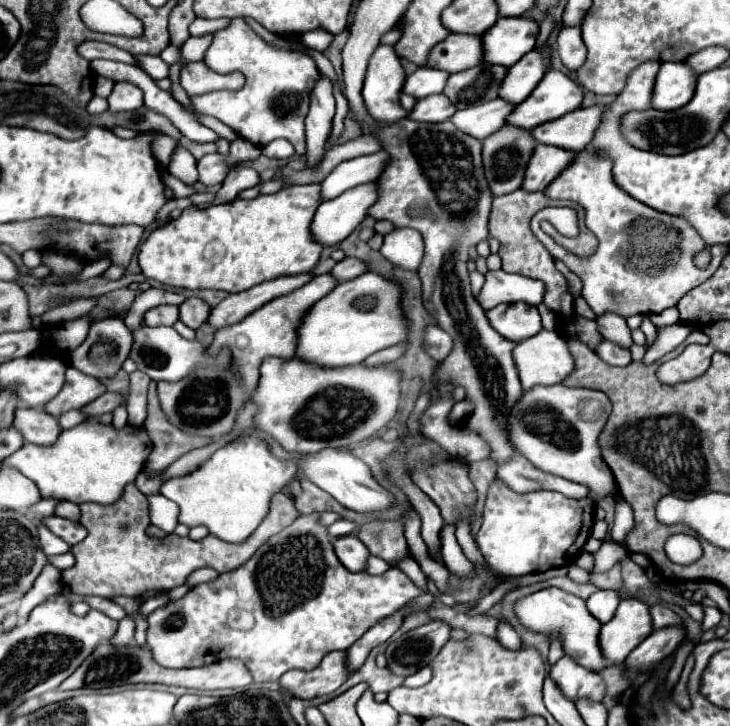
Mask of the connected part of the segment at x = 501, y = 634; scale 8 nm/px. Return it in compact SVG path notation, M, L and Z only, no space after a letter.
M500 624L500 628L498 628L498 642L502 646L506 646L508 650L520 650L520 646L522 646L518 634L508 624Z

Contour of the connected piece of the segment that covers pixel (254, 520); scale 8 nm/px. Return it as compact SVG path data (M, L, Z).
M242 436L218 448L198 470L182 478L170 478L162 484L160 492L180 506L180 524L206 526L210 534L224 542L244 542L268 514L270 498L282 492L294 478L296 462L282 462L274 458L268 446L254 436Z

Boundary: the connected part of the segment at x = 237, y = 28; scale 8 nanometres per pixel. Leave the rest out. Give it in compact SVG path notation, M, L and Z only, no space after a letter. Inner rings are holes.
M234 18L226 28L214 32L212 44L204 56L204 64L218 74L240 70L246 76L246 84L236 92L218 90L194 96L192 104L200 114L218 118L240 138L256 146L266 146L276 138L286 138L296 148L296 154L306 154L304 118L308 114L310 92L320 78L320 72L310 56L272 48L242 18Z

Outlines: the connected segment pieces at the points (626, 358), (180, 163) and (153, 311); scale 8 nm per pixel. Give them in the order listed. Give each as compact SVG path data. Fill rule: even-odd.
M602 338L602 342L598 342L594 352L598 354L600 360L604 360L610 366L626 366L632 360L630 350L626 350L624 346L618 346L618 344L610 342L610 340L604 340L604 338Z
M178 146L178 148L172 152L170 164L168 164L168 172L170 172L172 176L176 176L178 180L182 180L184 184L188 184L188 186L198 180L196 160L194 160L194 156L192 156L186 148L182 148L182 146Z
M170 304L150 308L144 314L144 324L148 326L172 326L176 320L178 320L178 308Z

